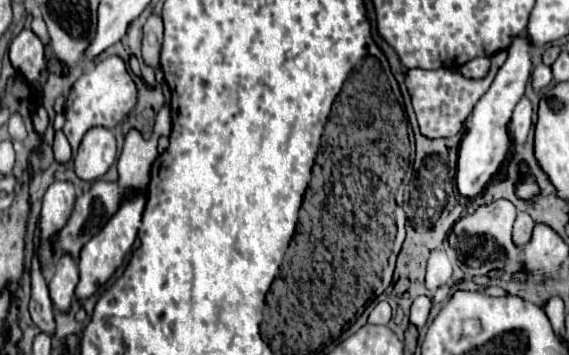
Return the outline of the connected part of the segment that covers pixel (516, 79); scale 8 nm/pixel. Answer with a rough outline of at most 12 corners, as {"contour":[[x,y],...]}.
{"contour":[[526,37],[470,115],[456,187],[484,193],[508,159],[508,123],[532,61]]}

